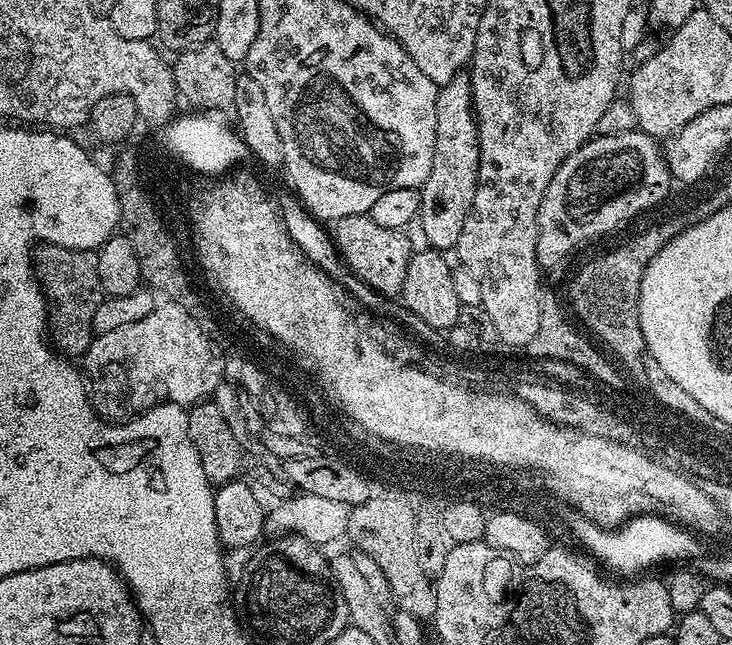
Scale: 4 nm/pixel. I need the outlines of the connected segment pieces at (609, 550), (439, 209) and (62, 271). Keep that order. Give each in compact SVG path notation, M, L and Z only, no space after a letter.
M572 510L567 513L568 528L580 539L580 544L585 548L593 561L605 564L612 572L621 572L621 577L632 578L637 574L644 574L647 568L660 564L663 560L689 560L695 561L701 555L702 549L697 533L671 521L658 516L635 516L626 524L618 528L603 528L579 512Z
M461 74L439 85L436 94L436 145L434 166L430 178L420 189L420 215L429 249L455 249L462 226L472 209L478 170L480 169L480 139L476 114L472 111L472 81Z
M45 244L35 253L34 272L50 305L51 343L69 358L83 357L94 339L94 310L106 298L98 278L96 252Z

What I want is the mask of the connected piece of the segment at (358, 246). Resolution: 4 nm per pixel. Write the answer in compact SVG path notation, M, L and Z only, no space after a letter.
M350 214L338 218L331 225L332 242L340 254L341 261L361 280L384 296L399 297L402 282L406 282L406 266L410 266L413 250L407 231L390 226L378 226L371 214Z

